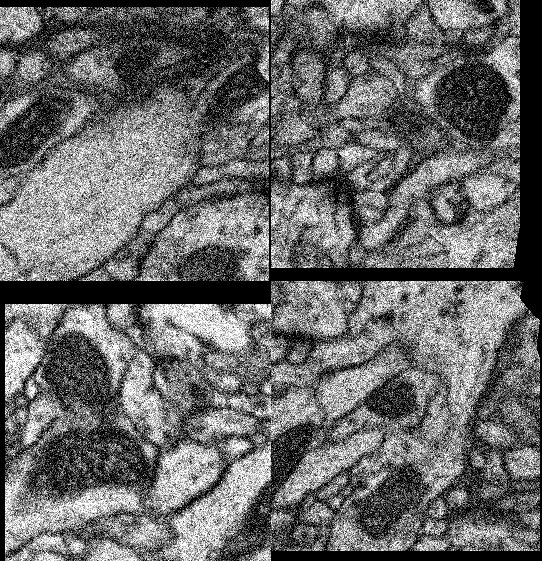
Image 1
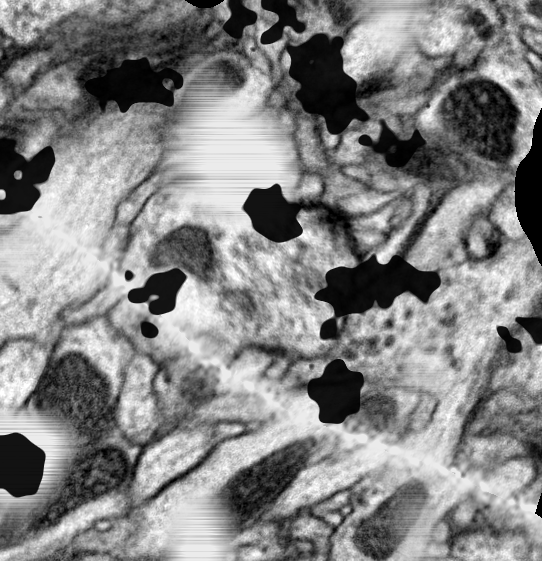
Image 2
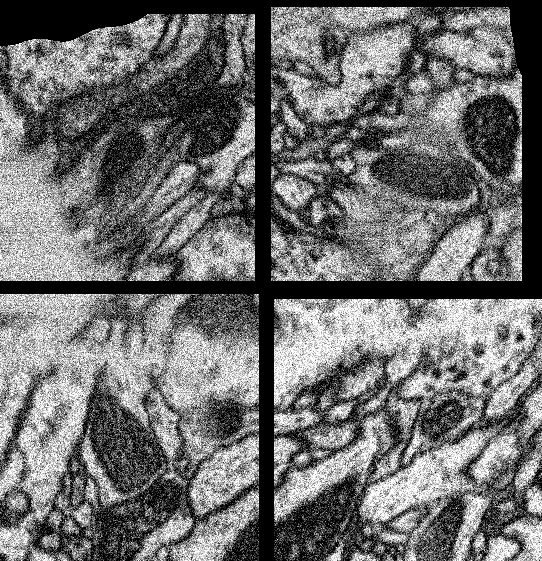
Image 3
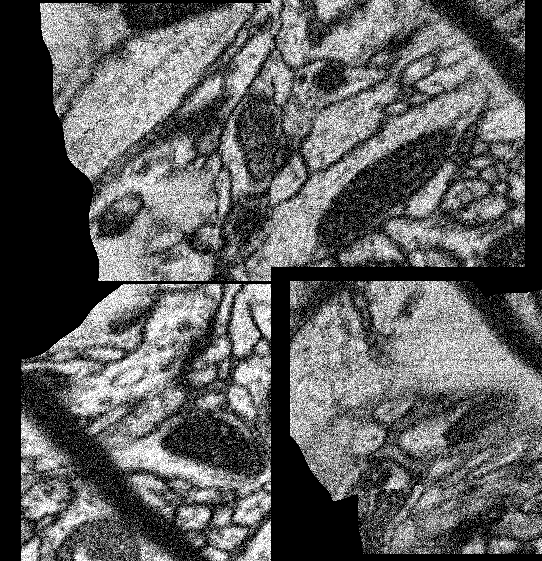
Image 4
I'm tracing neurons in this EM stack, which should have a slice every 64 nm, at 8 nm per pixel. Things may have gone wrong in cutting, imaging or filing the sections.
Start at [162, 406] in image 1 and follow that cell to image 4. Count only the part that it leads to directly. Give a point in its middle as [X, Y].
[282, 79]

